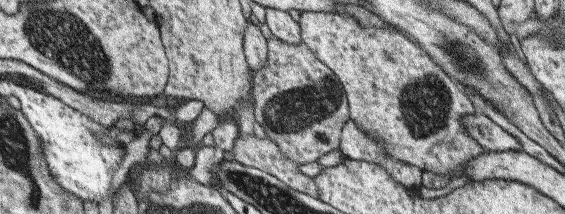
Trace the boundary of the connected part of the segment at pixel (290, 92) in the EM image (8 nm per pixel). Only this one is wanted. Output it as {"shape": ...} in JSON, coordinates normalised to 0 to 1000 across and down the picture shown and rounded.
{"shape":[[[483,168],[474,182],[471,304],[448,332],[446,472],[453,565],[471,626],[497,682],[501,720],[529,771],[558,757],[582,710],[604,692],[607,579],[621,561],[619,481],[598,350],[563,276],[558,243],[531,196],[508,206]]]}

